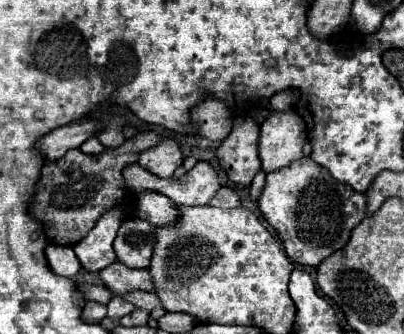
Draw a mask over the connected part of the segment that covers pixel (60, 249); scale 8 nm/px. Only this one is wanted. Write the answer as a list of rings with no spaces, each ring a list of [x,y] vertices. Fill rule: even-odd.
[[[49,244],[47,250],[47,262],[51,266],[51,270],[59,276],[67,276],[73,278],[79,270],[81,270],[81,262],[75,256],[71,246],[57,246],[57,244]]]

